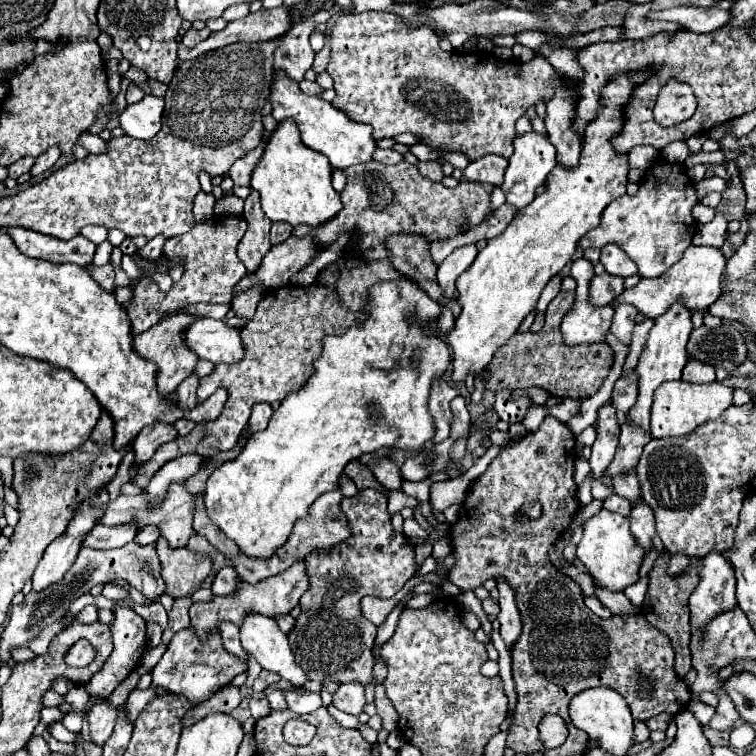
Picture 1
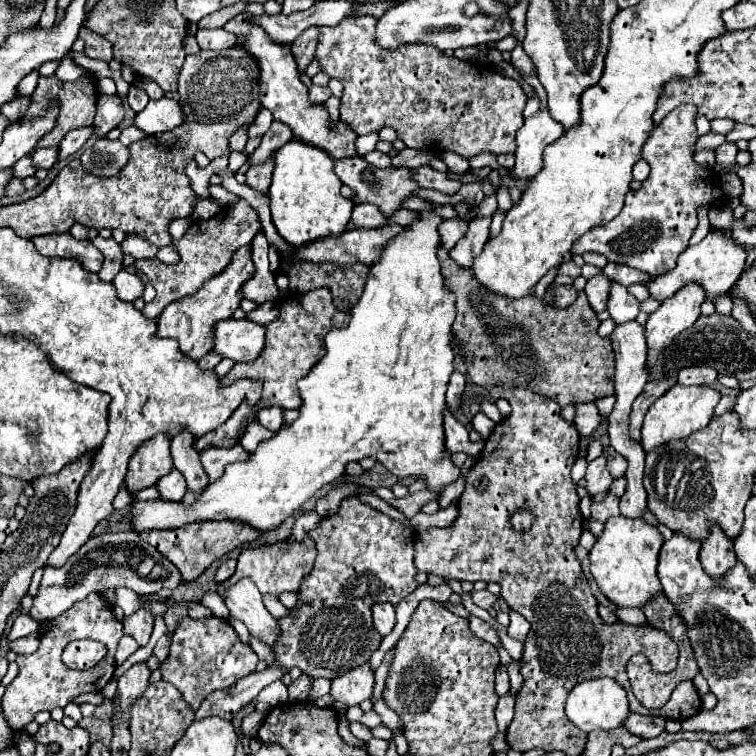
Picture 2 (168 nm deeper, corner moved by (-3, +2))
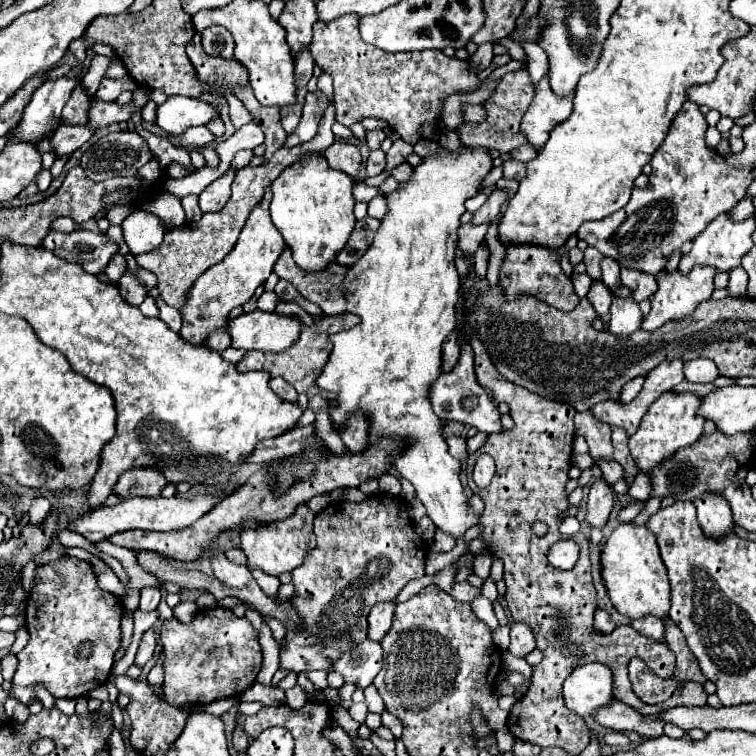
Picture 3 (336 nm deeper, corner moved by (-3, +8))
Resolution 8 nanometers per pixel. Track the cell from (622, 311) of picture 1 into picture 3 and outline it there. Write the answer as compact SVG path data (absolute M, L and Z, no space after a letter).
M604 259L602 261L602 283L608 287L608 289L616 289L620 287L620 265L614 261L614 259Z

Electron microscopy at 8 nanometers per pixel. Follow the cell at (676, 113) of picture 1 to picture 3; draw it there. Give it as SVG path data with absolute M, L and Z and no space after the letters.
M686 101L672 119L666 139L652 155L650 185L646 189L634 187L628 205L620 211L600 221L584 223L576 233L578 239L596 247L602 255L618 261L622 267L652 275L660 273L674 251L702 233L720 213L730 211L744 199L752 181L750 171L726 167L724 157L706 147L706 129L708 123L698 105Z

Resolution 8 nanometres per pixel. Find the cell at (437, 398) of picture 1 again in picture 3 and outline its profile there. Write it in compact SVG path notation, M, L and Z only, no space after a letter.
M450 435L446 441L448 441L448 451L450 451L450 455L454 455L454 457L460 459L460 461L464 461L464 459L468 457L466 439L464 439L464 437L460 437L460 435Z

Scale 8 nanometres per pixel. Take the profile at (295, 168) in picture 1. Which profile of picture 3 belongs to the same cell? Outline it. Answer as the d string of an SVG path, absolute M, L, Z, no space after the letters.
M304 153L296 163L286 167L272 183L270 215L286 245L292 249L294 261L306 271L320 271L334 261L346 245L354 227L354 181L342 171L330 169L320 153Z

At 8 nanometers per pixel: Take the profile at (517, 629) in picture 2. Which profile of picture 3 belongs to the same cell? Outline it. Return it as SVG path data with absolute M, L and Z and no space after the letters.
M514 621L512 631L510 631L510 647L508 647L508 651L518 655L518 657L524 657L534 647L536 647L536 643L534 643L534 635L532 635L530 627L526 623Z

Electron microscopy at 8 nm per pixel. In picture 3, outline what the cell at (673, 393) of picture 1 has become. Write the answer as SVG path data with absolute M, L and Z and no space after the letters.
M668 391L668 393L662 393L650 405L650 409L640 421L638 431L630 437L630 455L642 473L648 473L652 467L662 463L662 459L670 457L680 447L688 447L702 435L704 419L698 415L700 403L702 403L702 397L696 393Z

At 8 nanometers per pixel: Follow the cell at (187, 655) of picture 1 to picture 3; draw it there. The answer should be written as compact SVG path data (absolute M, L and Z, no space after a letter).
M212 607L198 611L190 623L180 623L176 617L162 621L160 641L164 647L164 695L170 705L208 705L210 701L242 695L254 681L262 665L258 635L246 617L238 619L230 609Z

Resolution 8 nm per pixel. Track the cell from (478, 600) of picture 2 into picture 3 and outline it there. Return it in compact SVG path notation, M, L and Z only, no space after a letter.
M464 581L464 583L454 583L452 597L454 597L456 601L462 601L462 603L472 603L478 595L482 595L482 589L480 589L480 587L470 585L468 581Z

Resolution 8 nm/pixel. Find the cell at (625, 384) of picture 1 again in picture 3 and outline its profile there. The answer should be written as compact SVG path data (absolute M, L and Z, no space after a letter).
M614 297L610 307L610 325L608 333L626 337L636 333L642 327L642 313L638 309L638 303L634 299L622 299Z

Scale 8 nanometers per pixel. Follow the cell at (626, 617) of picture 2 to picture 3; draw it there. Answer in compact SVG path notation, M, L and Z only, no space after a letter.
M646 615L644 619L632 619L630 625L640 631L642 635L650 637L650 639L656 639L656 641L662 641L662 635L664 635L664 623L660 617L654 617L654 615Z

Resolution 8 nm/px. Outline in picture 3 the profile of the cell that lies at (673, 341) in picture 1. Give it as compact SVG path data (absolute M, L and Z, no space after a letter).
M700 265L694 267L688 275L680 275L678 271L674 271L674 273L660 271L656 275L658 291L654 293L654 299L652 299L652 311L648 317L644 317L642 329L644 331L656 331L668 321L680 321L686 315L692 315L696 311L696 307L700 305L700 301L710 299L712 291L714 291L714 283L712 283L714 275L716 275L716 271L712 267L700 267Z

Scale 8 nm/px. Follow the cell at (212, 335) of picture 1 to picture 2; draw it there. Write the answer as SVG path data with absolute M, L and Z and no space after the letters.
M228 319L216 325L214 351L234 361L254 361L264 349L266 327L250 319Z

